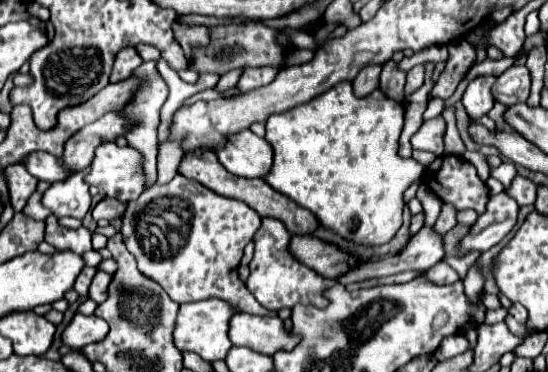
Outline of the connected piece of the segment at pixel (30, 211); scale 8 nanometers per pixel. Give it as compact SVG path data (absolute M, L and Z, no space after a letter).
M35 191L33 195L31 195L31 199L27 201L27 205L25 205L25 215L29 215L29 217L33 217L33 219L39 219L39 221L43 221L43 219L47 219L51 213L49 213L49 209L45 209L43 205L41 205L41 193L39 191Z

